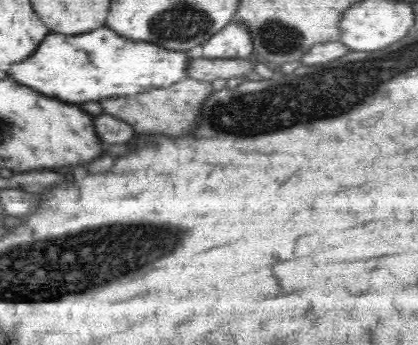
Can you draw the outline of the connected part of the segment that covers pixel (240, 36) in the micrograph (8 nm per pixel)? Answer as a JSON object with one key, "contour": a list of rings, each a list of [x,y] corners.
{"contour":[[[232,21],[228,27],[215,32],[203,45],[203,55],[214,59],[246,59],[254,52],[251,36],[246,26]]]}

